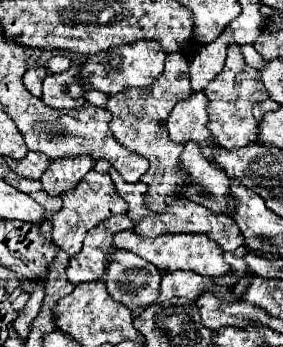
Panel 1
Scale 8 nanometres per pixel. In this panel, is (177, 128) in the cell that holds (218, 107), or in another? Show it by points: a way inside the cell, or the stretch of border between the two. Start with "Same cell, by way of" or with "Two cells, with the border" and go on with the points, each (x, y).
Two cells, with the border (204, 92), (209, 101), (207, 108), (209, 117), (208, 129), (212, 132), (213, 140)

